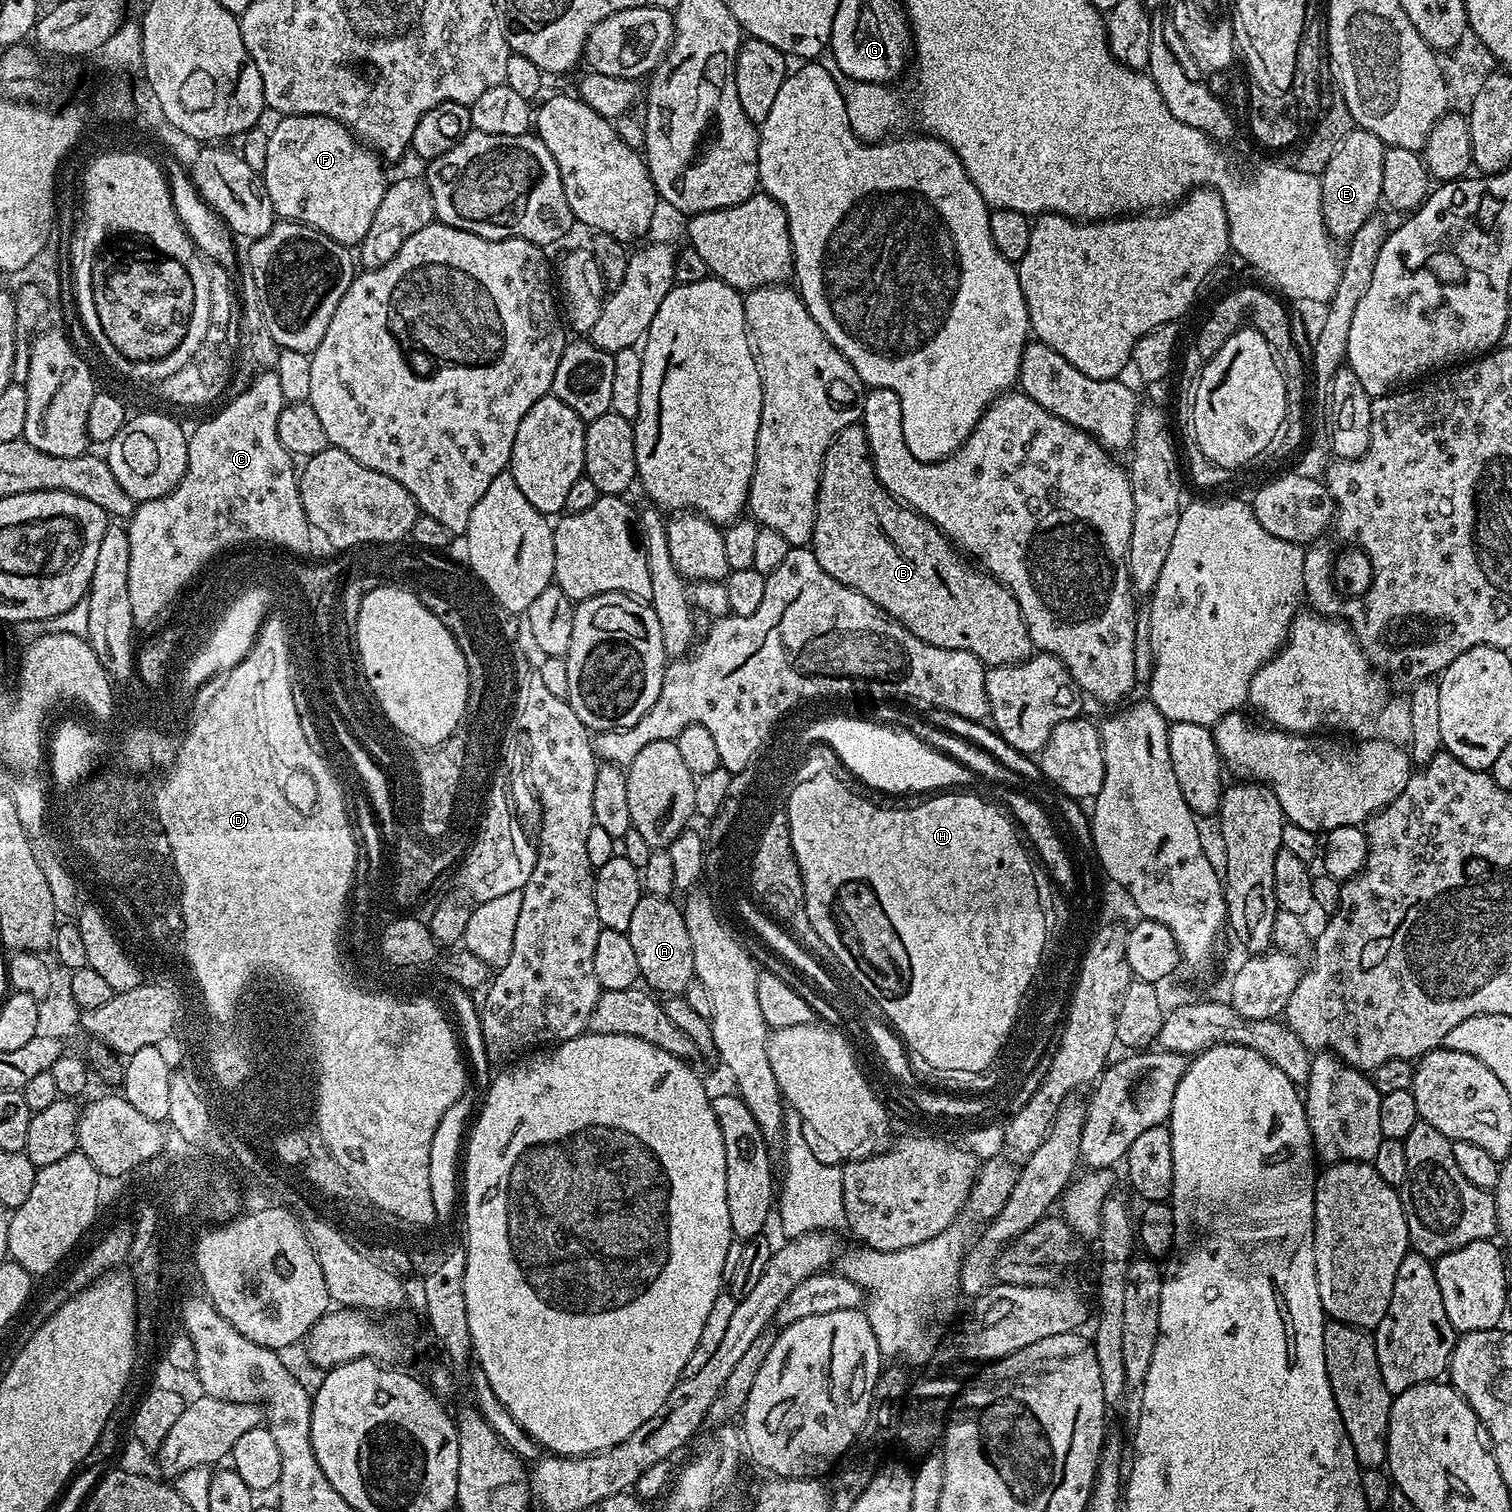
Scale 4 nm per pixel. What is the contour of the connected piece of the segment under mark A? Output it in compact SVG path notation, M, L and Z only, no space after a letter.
M641 895L627 930L630 947L638 957L640 980L656 994L683 993L693 983L696 974L694 950L690 946L690 933L686 931L684 914L679 905L672 902L667 897Z

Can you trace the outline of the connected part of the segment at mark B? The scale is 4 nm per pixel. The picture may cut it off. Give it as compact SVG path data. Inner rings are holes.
M857 422L846 426L846 430L838 433L834 438L834 442L830 442L830 446L826 450L826 458L820 471L820 485L818 486L818 498L816 499L816 517L814 518L814 530L812 531L810 547L812 553L818 558L818 566L822 566L822 570L826 570L826 574L830 574L830 578L842 582L842 586L850 586L850 590L858 590L858 594L862 594L866 598L870 598L870 602L874 602L874 606L878 606L890 618L894 618L902 626L906 626L906 630L910 630L910 634L922 638L922 642L933 644L939 648L966 650L970 654L977 656L986 666L1020 664L1033 655L1032 639L1028 633L1026 622L1022 618L1022 610L1018 606L1012 591L1005 584L1001 584L993 576L988 575L987 572L983 570L975 572L971 568L973 565L961 555L956 545L944 533L939 532L925 516L918 515L913 508L909 508L908 505L902 504L899 500L893 498L878 482L876 471L872 465L872 455L868 449L868 439L864 433L863 423Z

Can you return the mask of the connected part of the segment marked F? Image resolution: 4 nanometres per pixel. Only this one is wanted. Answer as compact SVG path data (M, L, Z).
M280 116L277 119L276 129L273 127L268 134L266 142L266 166L262 173L263 191L270 198L272 209L276 211L277 217L286 220L296 220L300 224L309 224L320 232L324 232L330 238L345 246L359 245L366 238L366 230L370 230L370 222L374 222L374 214L378 214L378 206L382 206L384 192L388 188L389 181L384 180L384 168L381 157L377 156L367 144L359 141L353 136L352 131L342 122L338 122L329 116Z

